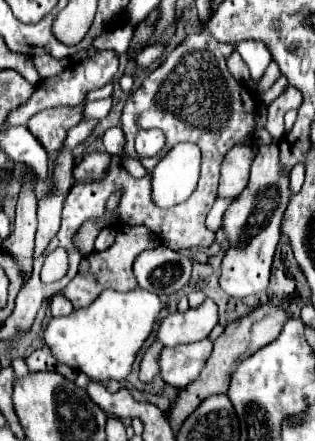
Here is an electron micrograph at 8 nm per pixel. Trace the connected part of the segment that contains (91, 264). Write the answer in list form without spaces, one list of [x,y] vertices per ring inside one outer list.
[[[119,228],[117,230],[117,238],[113,242],[111,248],[103,250],[103,252],[91,252],[87,254],[81,264],[79,264],[79,272],[77,276],[65,286],[63,296],[67,300],[71,300],[71,304],[75,308],[87,308],[103,290],[119,290],[119,292],[127,292],[137,288],[137,280],[133,276],[133,260],[137,258],[137,254],[141,254],[145,248],[155,248],[157,244],[161,244],[157,240],[157,236],[153,236],[153,232],[149,232],[149,228]]]

